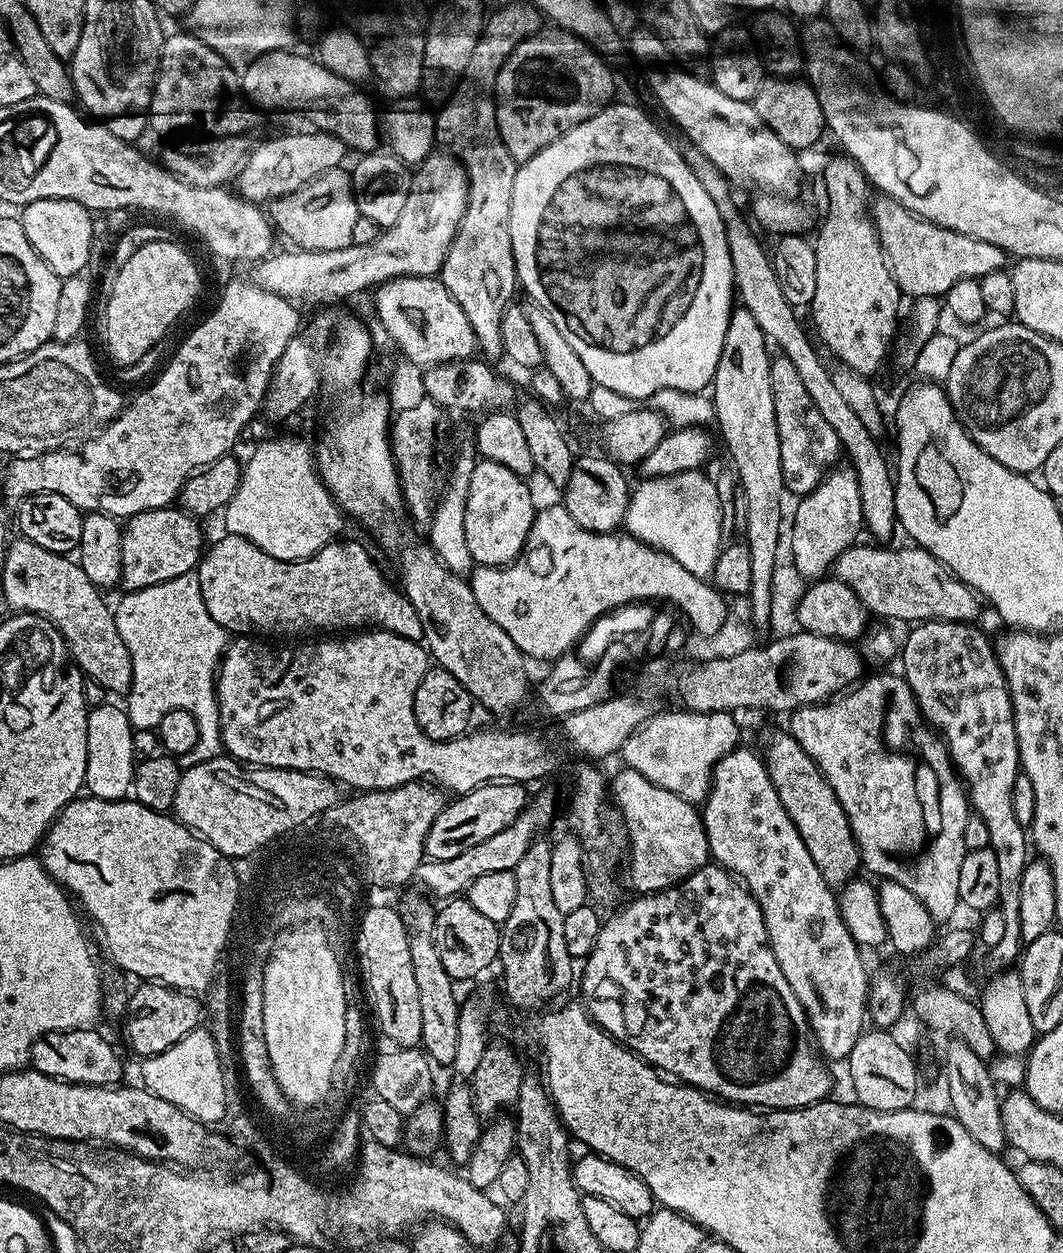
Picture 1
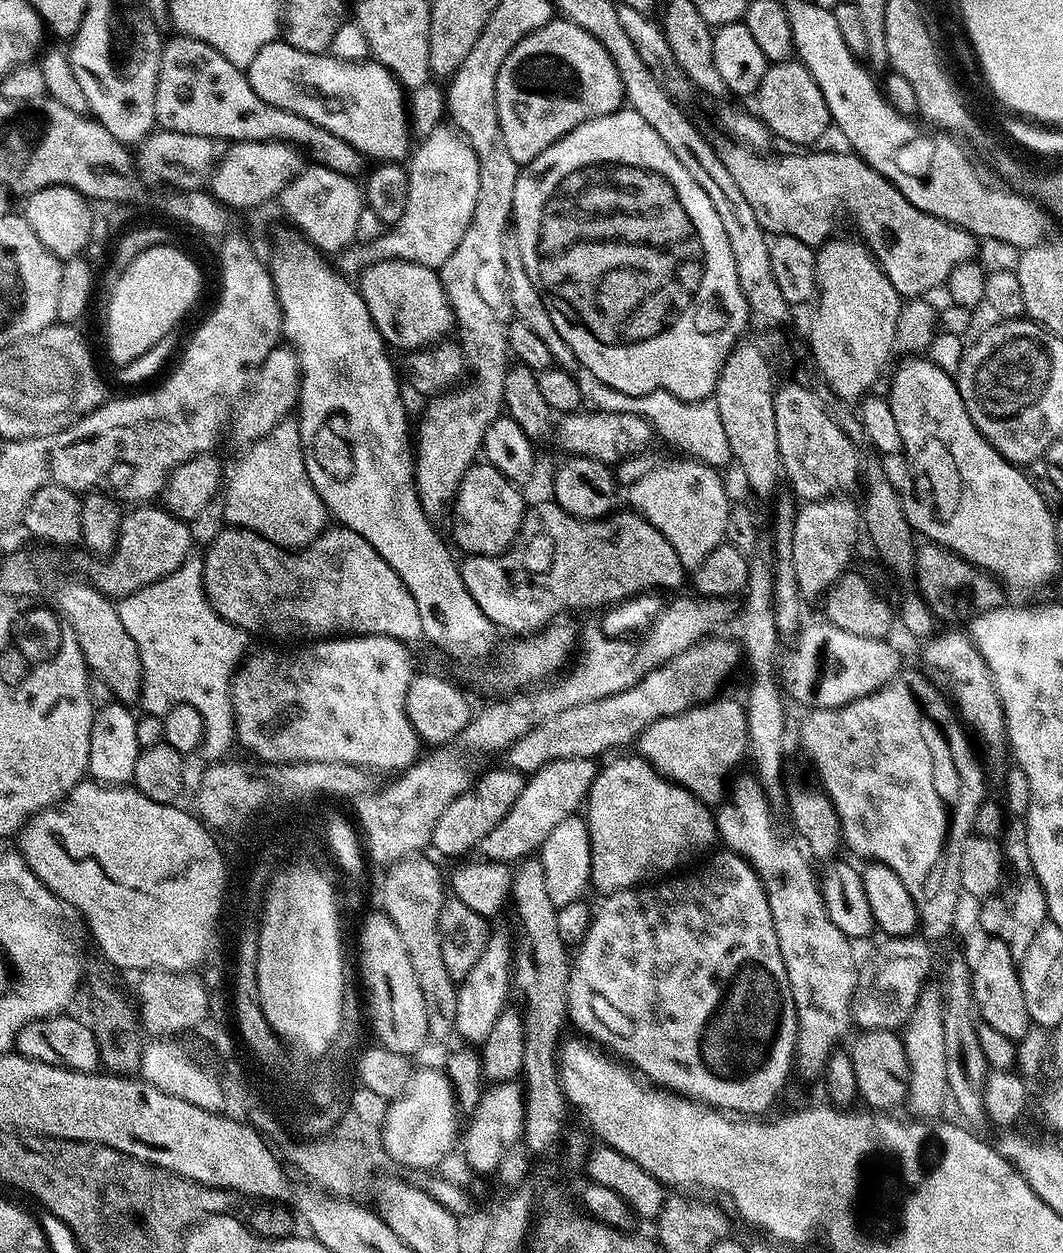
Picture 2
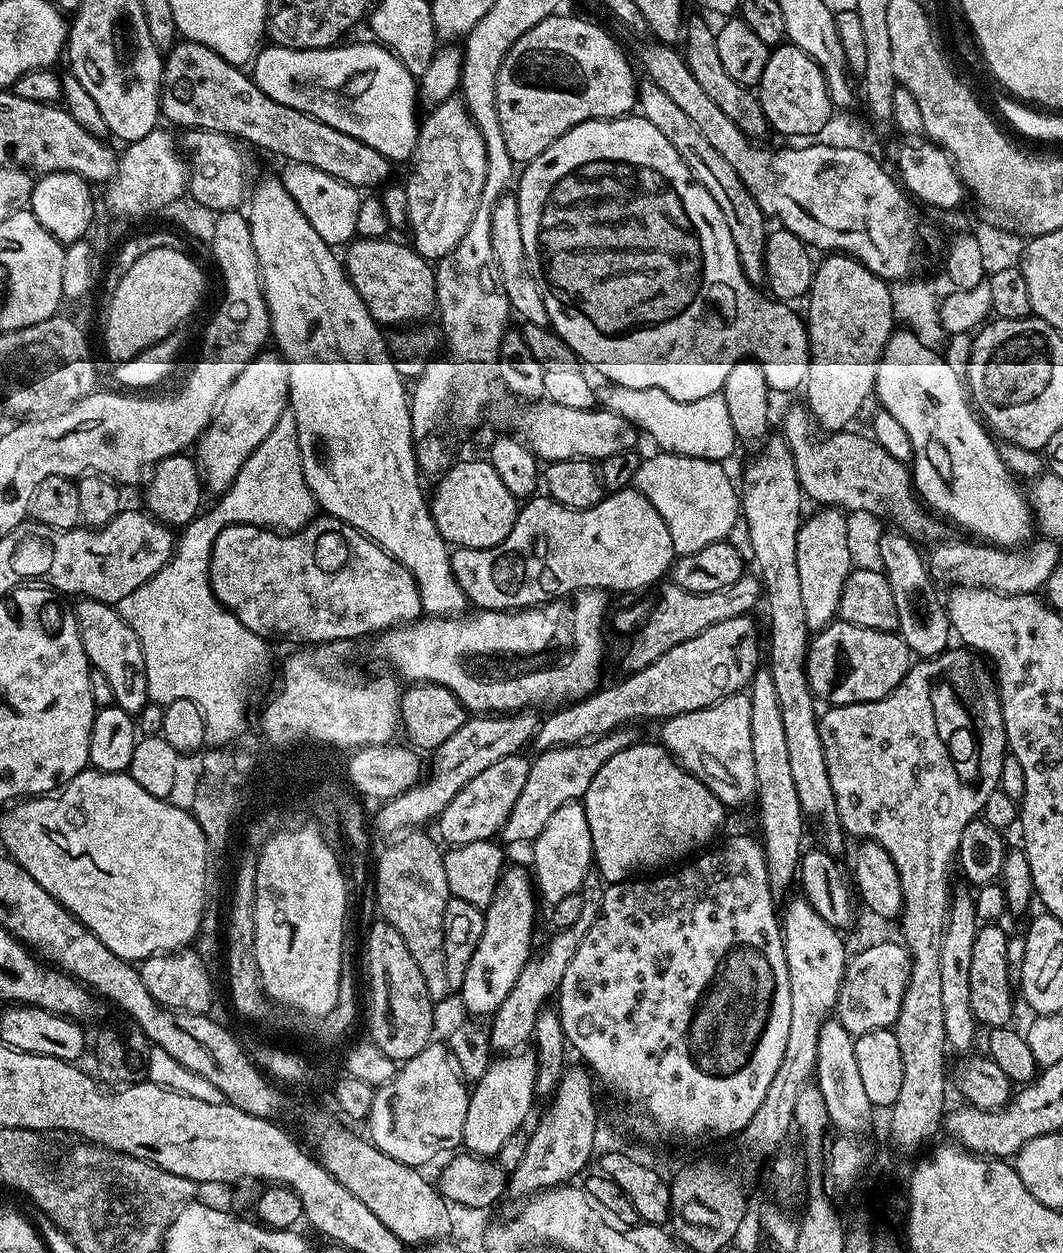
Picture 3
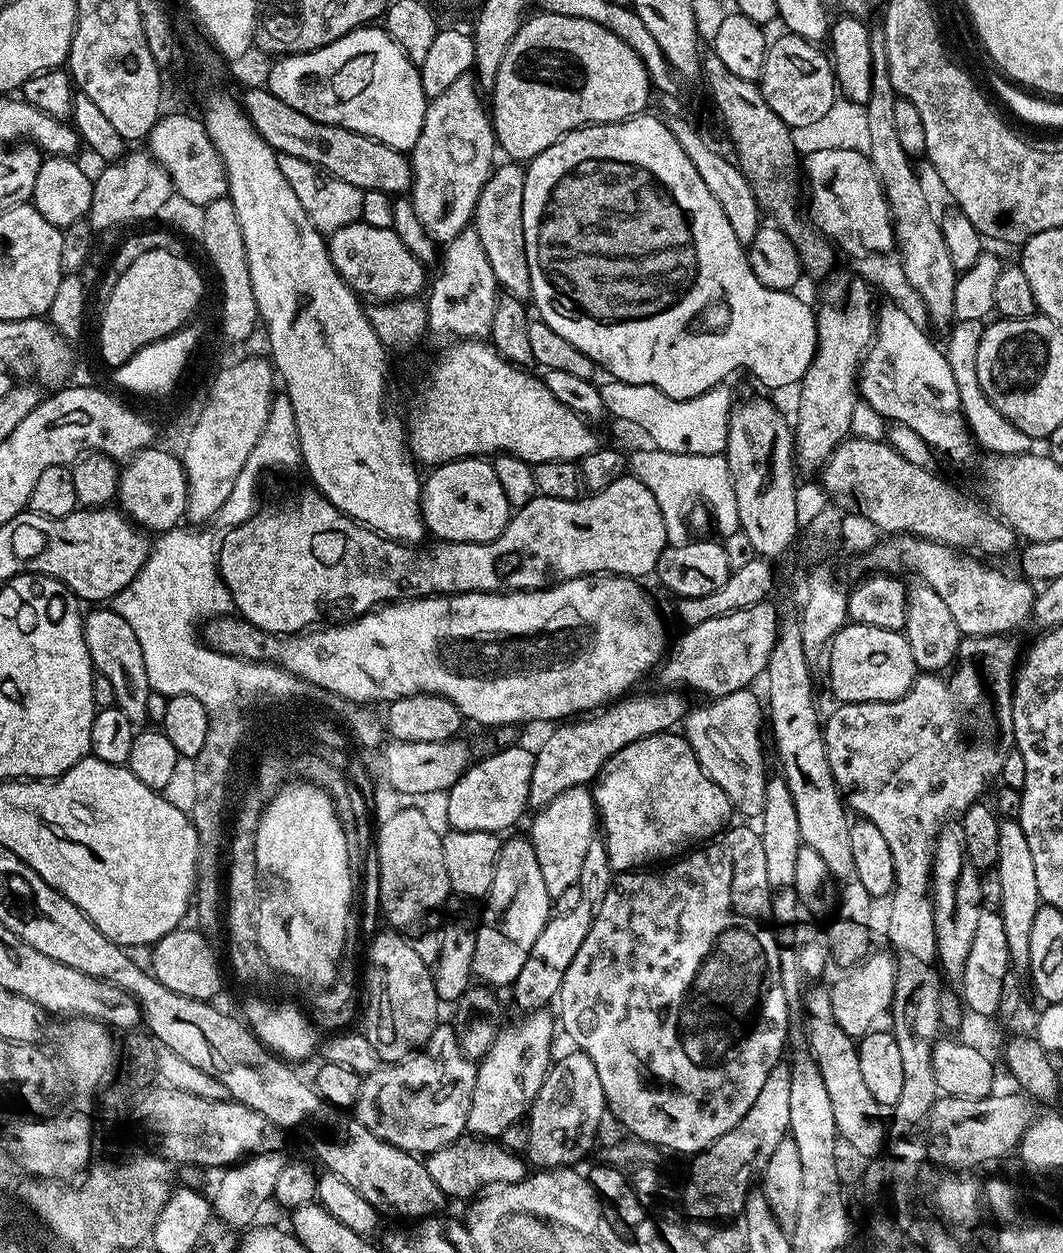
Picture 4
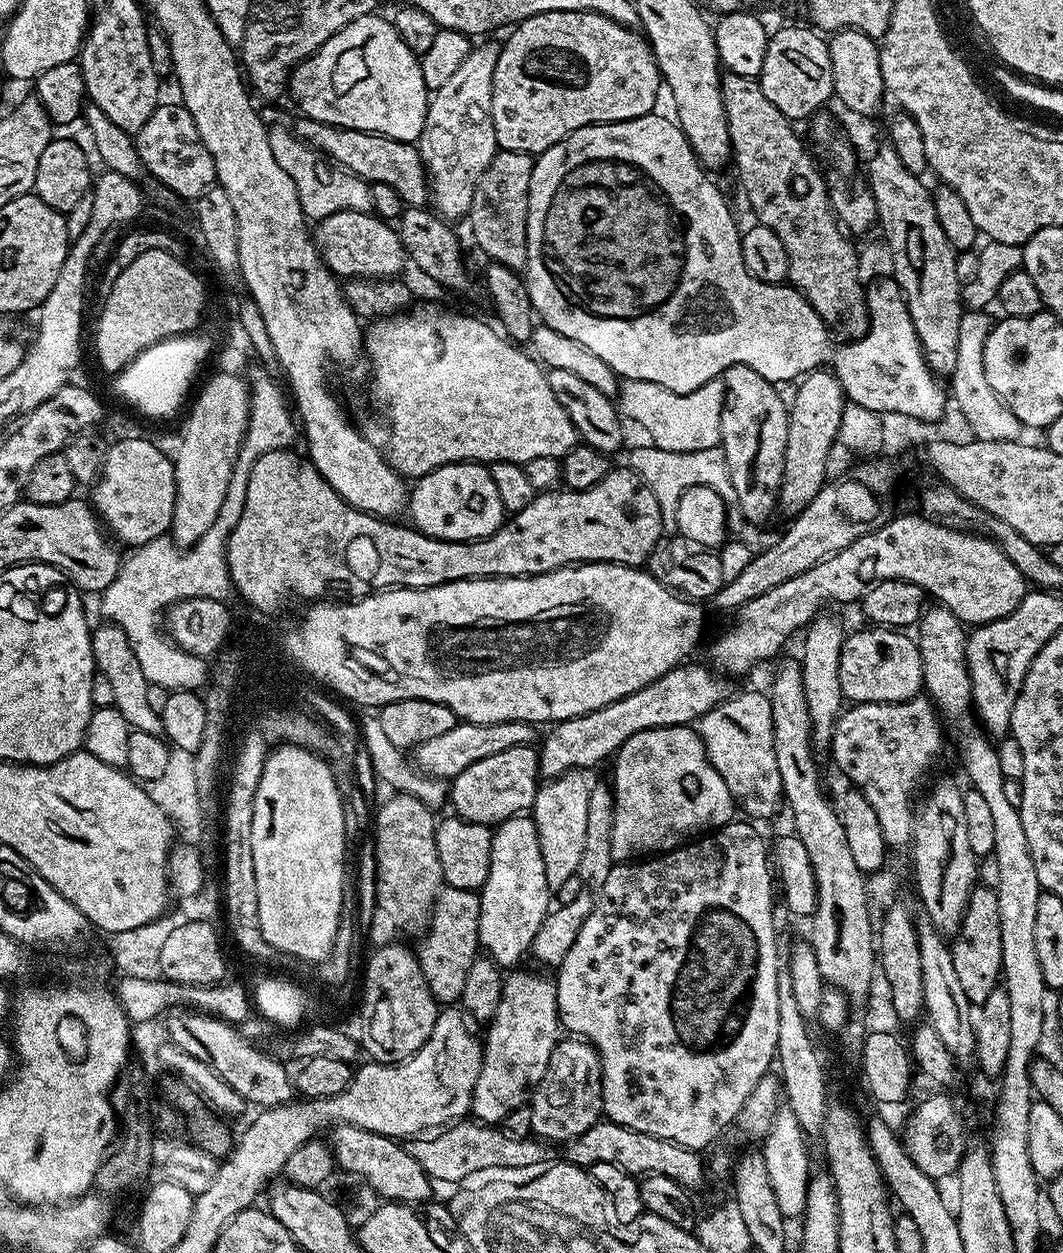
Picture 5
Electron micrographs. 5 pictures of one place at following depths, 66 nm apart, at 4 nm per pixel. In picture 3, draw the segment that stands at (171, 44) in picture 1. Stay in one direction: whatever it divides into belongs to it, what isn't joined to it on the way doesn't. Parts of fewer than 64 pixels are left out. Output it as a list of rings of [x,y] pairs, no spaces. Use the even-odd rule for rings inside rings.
[[[181,39],[163,57],[163,61],[160,111],[165,121],[168,119],[170,123],[177,124],[180,130],[201,128],[207,132],[223,132],[245,145],[265,148],[266,151],[281,156],[281,161],[314,166],[357,190],[379,189],[389,179],[387,176],[394,168],[393,161],[378,154],[374,146],[366,146],[366,142],[358,142],[358,138],[350,138],[350,134],[342,134],[342,130],[334,130],[334,126],[326,126],[326,122],[318,122],[318,118],[302,114],[302,110],[294,110],[294,106],[282,106],[282,102],[274,102],[274,98],[262,94],[255,80],[243,67],[226,62],[218,54],[214,54],[214,50],[195,44],[193,40]]]

